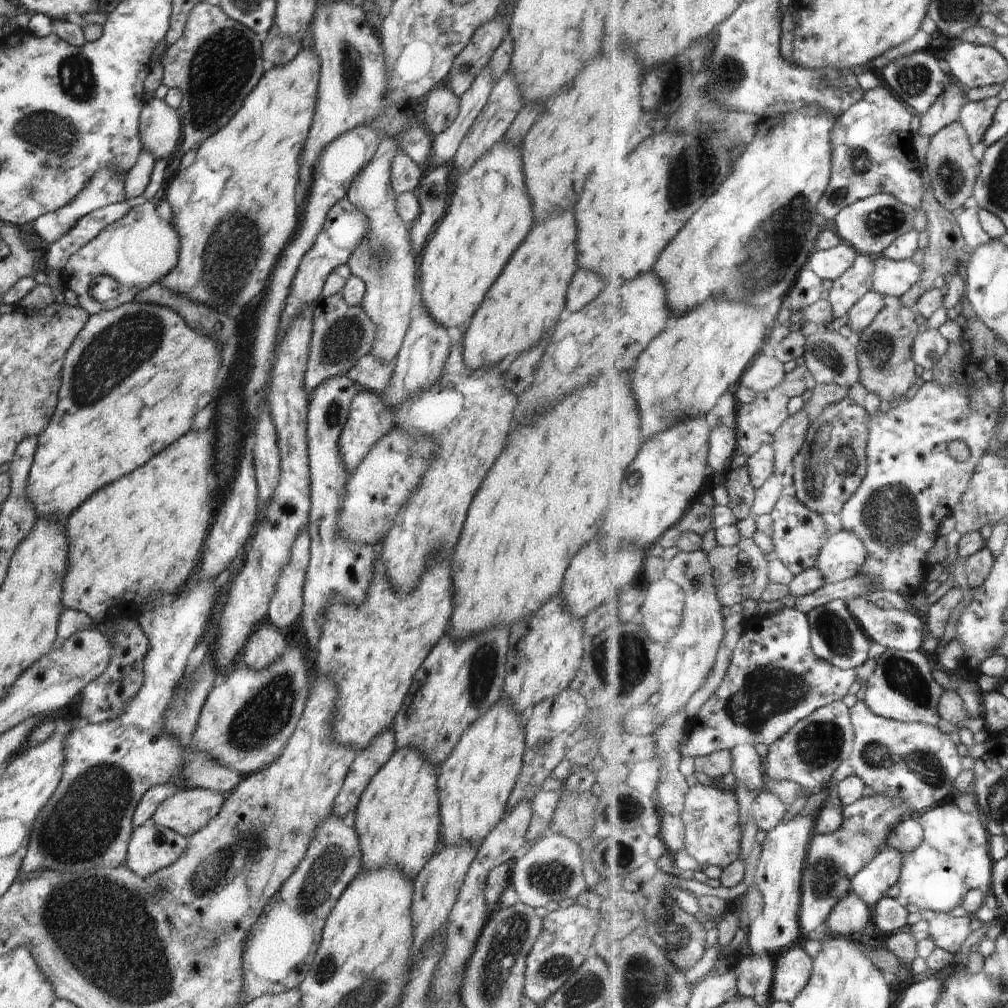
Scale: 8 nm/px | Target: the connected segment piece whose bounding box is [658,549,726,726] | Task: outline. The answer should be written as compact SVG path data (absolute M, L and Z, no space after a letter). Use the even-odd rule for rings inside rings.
M704 550L697 552L680 551L668 564L667 578L674 580L686 592L686 609L682 630L676 638L672 638L668 646L668 658L666 666L662 666L661 701L658 708L662 710L662 726L672 714L678 714L680 710L688 708L690 700L698 690L705 687L710 674L714 672L718 652L726 637L726 626L722 616L724 602L718 593L716 582L716 568L710 553ZM682 678L682 680L680 680Z

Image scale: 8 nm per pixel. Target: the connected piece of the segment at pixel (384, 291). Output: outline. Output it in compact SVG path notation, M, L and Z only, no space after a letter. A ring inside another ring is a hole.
M382 136L379 138L378 149L370 163L354 178L347 192L349 202L352 202L366 218L368 218L368 232L350 256L347 266L350 268L353 276L358 276L364 284L366 290L360 306L366 312L366 316L374 322L374 344L370 354L374 354L380 362L393 362L402 347L402 342L408 326L411 322L412 306L414 306L414 288L416 288L416 258L412 254L412 242L410 242L410 225L404 224L396 212L396 194L390 186L390 166L393 159L401 153L402 148L396 144L394 138Z

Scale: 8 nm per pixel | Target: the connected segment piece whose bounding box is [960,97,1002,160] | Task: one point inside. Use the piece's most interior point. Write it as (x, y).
(978, 117)

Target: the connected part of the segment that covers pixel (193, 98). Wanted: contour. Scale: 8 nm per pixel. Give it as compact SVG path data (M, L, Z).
M198 3L190 10L182 37L167 46L161 64L162 84L168 89L178 88L183 95L178 111L184 138L180 144L182 159L190 150L200 147L208 136L224 128L254 90L265 72L261 42L252 30L227 18L218 5Z

